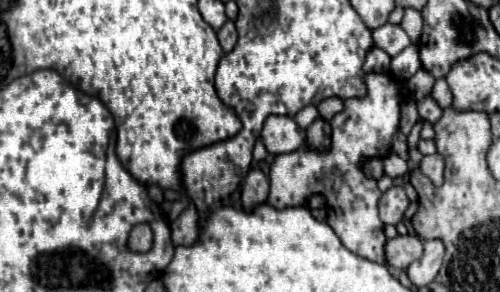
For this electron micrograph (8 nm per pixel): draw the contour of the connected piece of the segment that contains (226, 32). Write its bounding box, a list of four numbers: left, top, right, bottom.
[218,20,238,52]

